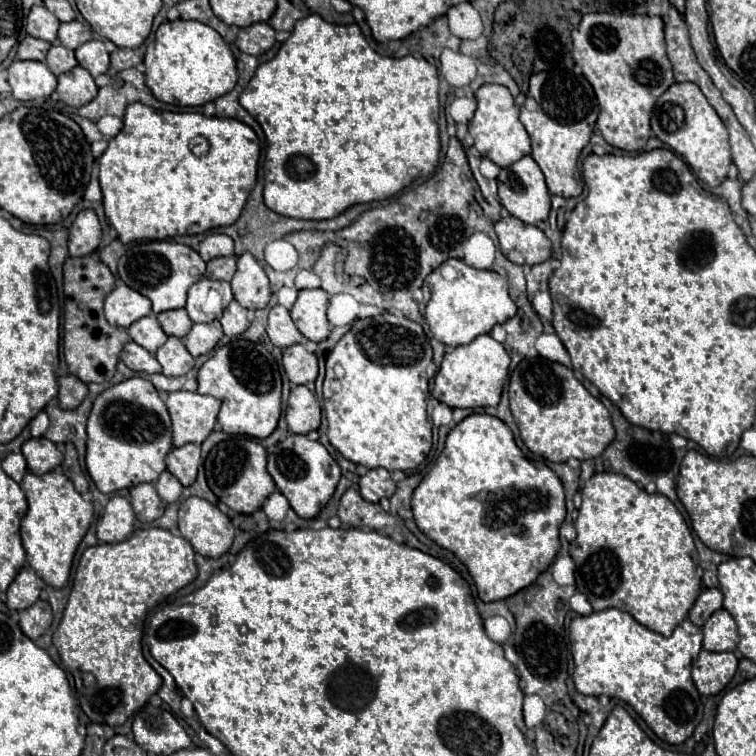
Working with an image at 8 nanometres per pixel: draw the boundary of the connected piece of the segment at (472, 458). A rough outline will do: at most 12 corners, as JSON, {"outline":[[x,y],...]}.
{"outline":[[490,414],[456,424],[416,526],[482,602],[560,550],[564,488]]}

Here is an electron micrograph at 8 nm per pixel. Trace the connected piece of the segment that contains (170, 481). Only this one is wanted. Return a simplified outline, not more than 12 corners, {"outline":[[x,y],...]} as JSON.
{"outline":[[168,470],[154,482],[164,504],[176,502],[184,486]]}

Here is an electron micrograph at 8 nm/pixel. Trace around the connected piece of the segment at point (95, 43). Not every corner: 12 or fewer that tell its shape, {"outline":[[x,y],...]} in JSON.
{"outline":[[102,40],[76,50],[76,60],[94,78],[108,72],[110,60]]}

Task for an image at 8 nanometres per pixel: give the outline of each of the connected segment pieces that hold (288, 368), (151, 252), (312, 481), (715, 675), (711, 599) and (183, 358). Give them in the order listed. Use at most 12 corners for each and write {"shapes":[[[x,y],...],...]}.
{"shapes":[[[302,344],[282,350],[286,376],[294,384],[314,382],[316,356]],[[172,240],[134,242],[120,280],[150,298],[152,312],[184,308],[206,270]],[[278,442],[268,472],[300,518],[318,516],[341,469],[320,442]],[[702,649],[692,678],[700,694],[726,688],[738,668],[734,652]],[[706,588],[690,610],[690,622],[702,626],[722,608],[722,592]],[[168,336],[156,358],[164,376],[184,376],[194,368],[182,340]]]}

